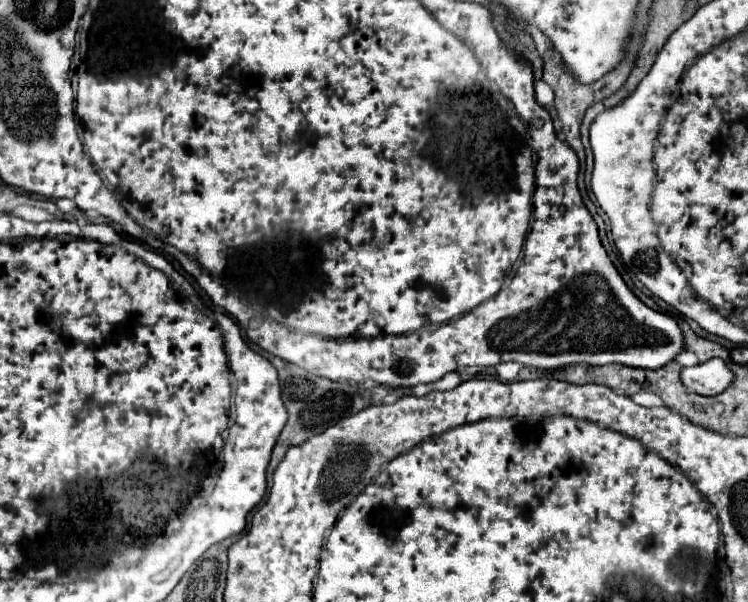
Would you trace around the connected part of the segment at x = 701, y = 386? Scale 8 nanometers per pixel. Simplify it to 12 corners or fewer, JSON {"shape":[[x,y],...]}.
{"shape":[[722,359],[686,367],[682,385],[698,395],[718,395],[732,383]]}

